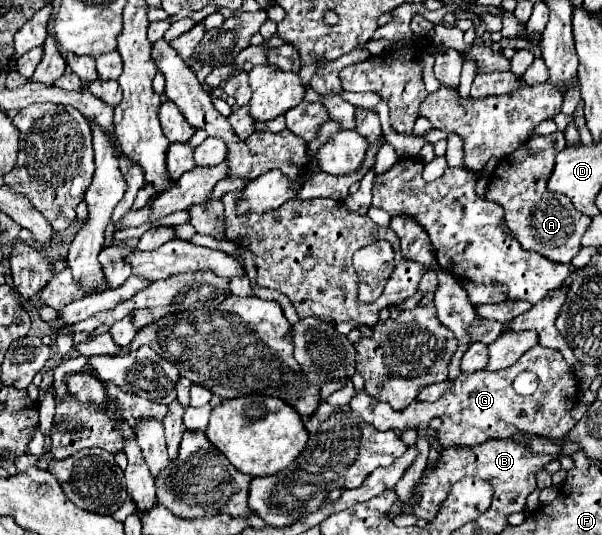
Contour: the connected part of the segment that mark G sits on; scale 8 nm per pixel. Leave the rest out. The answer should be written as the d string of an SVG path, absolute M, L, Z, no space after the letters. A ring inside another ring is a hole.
M538 344L510 368L496 370L496 372L480 370L474 374L460 374L454 380L452 388L446 390L440 396L440 400L432 404L414 400L408 408L396 412L392 410L390 404L380 402L368 396L366 392L360 392L352 398L350 408L358 412L364 418L364 422L372 424L376 430L392 430L392 428L396 428L398 432L404 432L406 428L416 430L420 422L430 422L432 418L440 418L443 423L439 428L437 440L443 448L450 448L452 446L478 446L484 440L510 438L518 432L564 438L576 426L576 420L570 414L572 394L574 394L574 404L576 404L580 398L580 384L572 376L572 370L562 358L562 354ZM526 370L538 376L540 386L534 394L520 396L516 394L512 382L520 372L526 372Z

